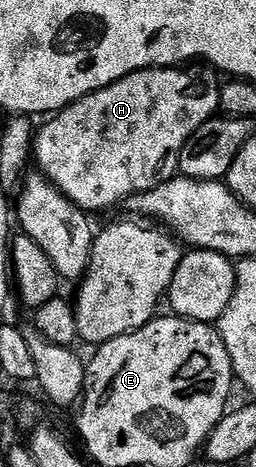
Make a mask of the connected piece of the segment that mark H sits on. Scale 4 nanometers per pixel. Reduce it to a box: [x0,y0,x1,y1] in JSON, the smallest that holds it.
[34,66,222,214]

